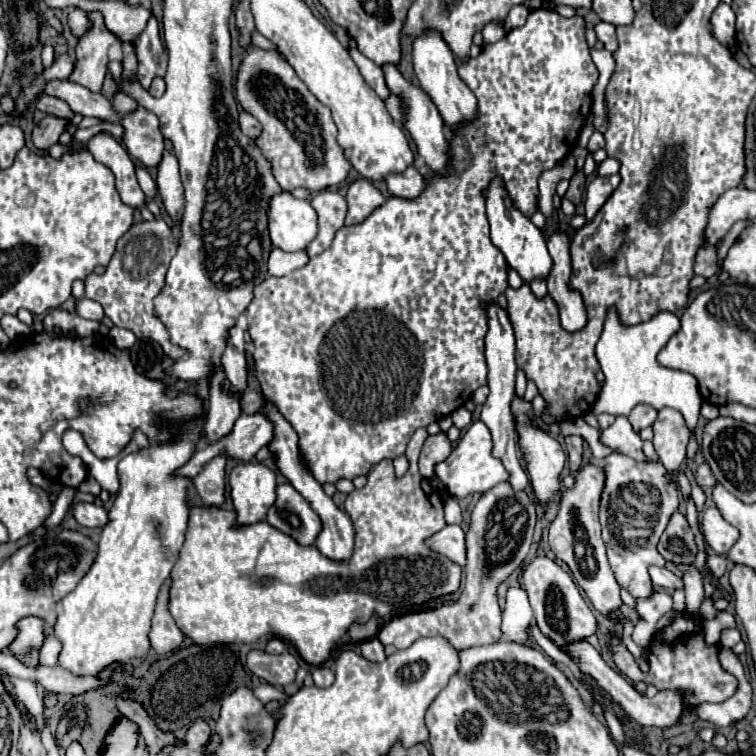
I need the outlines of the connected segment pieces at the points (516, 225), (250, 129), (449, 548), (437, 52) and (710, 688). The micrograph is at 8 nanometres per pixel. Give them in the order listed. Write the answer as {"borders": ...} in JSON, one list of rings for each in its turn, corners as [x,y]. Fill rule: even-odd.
{"borders":[[[[496,177],[496,181],[492,181],[492,185],[486,189],[484,195],[486,195],[486,215],[490,221],[490,239],[504,253],[508,265],[526,283],[532,283],[534,279],[548,279],[550,269],[552,269],[552,257],[548,253],[542,231],[528,217],[524,217],[512,205],[512,201],[508,201],[508,193],[504,193],[504,183],[500,181],[500,177]]],[[[246,111],[240,113],[240,129],[242,129],[242,133],[248,135],[250,139],[256,139],[256,137],[260,135],[260,131],[262,131],[260,123],[256,121],[256,117],[252,117],[252,115],[246,113]]],[[[446,525],[436,537],[428,539],[428,545],[438,553],[444,553],[450,561],[456,561],[460,567],[466,565],[466,543],[464,531],[460,525]]],[[[426,29],[414,37],[412,63],[414,63],[416,77],[420,81],[420,87],[432,97],[432,101],[436,101],[436,107],[440,109],[440,115],[444,123],[450,127],[450,131],[456,131],[460,125],[466,125],[470,119],[476,117],[476,97],[468,89],[468,85],[460,79],[456,71],[454,53],[450,51],[448,43],[442,39],[440,31]]],[[[690,615],[678,617],[670,627],[656,633],[650,647],[648,647],[648,661],[650,661],[650,673],[642,673],[638,669],[638,663],[630,655],[630,651],[618,641],[616,635],[610,639],[610,647],[614,653],[614,661],[622,673],[626,673],[634,683],[646,681],[656,685],[658,689],[690,689],[692,695],[686,697],[686,703],[690,707],[696,707],[698,703],[710,701],[710,703],[722,703],[728,697],[734,695],[738,681],[726,673],[718,663],[718,647],[710,647],[704,641],[702,627],[696,619]]]]}

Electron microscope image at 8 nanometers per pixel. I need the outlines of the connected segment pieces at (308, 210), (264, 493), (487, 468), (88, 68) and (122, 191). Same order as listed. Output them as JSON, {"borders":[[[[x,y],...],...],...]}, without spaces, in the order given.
{"borders":[[[[282,193],[282,195],[272,197],[270,211],[268,211],[268,221],[270,221],[272,245],[282,249],[282,251],[288,251],[288,253],[306,249],[314,241],[314,237],[318,233],[318,215],[312,209],[312,205],[308,201],[294,199],[290,193]]],[[[238,463],[230,471],[230,497],[240,525],[264,521],[276,499],[276,473],[264,463]]],[[[476,421],[466,429],[466,433],[458,441],[458,445],[450,453],[450,457],[444,463],[436,465],[436,475],[444,481],[450,495],[454,495],[454,497],[484,493],[484,491],[492,489],[492,485],[496,485],[500,481],[508,481],[508,477],[510,477],[508,471],[504,469],[502,461],[492,455],[492,435],[482,421]]],[[[92,11],[92,33],[86,33],[76,45],[78,63],[70,81],[98,93],[104,83],[108,49],[112,43],[116,43],[116,37],[104,27],[102,13]]],[[[98,133],[88,141],[88,151],[106,165],[114,177],[116,177],[116,189],[120,199],[132,207],[132,209],[142,209],[146,203],[146,197],[136,181],[136,165],[128,151],[110,135]]]]}

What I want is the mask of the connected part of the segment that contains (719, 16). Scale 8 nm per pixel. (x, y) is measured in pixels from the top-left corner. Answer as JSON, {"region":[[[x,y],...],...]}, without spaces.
{"region":[[[720,3],[712,13],[712,33],[726,47],[734,45],[734,21],[736,15],[726,3]]]}

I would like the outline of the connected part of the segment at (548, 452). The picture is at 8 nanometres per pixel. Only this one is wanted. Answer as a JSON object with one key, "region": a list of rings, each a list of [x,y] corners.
{"region":[[[514,397],[512,401],[512,413],[516,417],[516,423],[518,423],[518,437],[520,437],[520,447],[524,451],[524,461],[528,465],[528,475],[530,475],[530,481],[534,485],[534,491],[536,491],[536,497],[540,503],[548,505],[552,495],[558,493],[560,489],[560,473],[566,465],[566,453],[562,451],[562,445],[552,439],[550,435],[546,435],[544,431],[538,429],[538,425],[532,421],[532,403],[526,403],[524,399],[520,397]]]}

